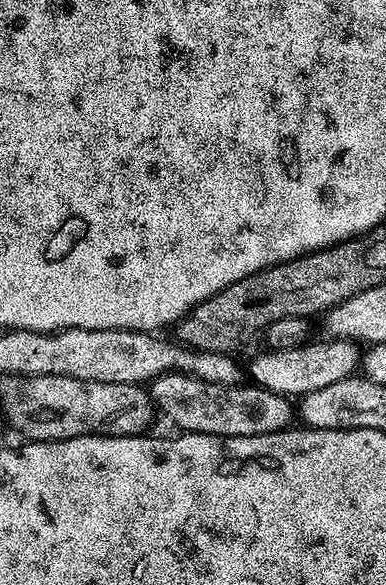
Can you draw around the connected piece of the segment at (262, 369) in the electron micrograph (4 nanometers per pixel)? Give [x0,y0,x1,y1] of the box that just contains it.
[247,340,363,396]

